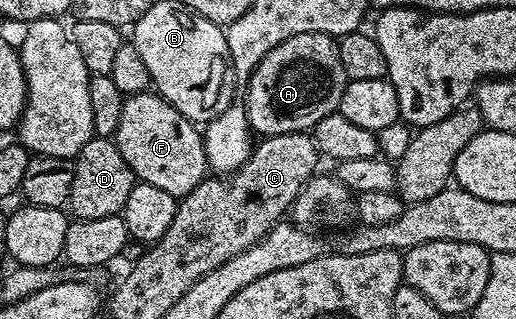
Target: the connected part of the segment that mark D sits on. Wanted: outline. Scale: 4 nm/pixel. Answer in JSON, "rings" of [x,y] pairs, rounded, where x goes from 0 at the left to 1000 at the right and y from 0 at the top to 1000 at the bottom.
{"rings":[[[180,433],[143,492],[143,571],[136,583],[130,649],[140,652],[138,674],[149,690],[234,674],[244,621],[252,621],[252,596],[266,574],[264,549],[252,533],[244,495],[236,495],[223,436]]]}

